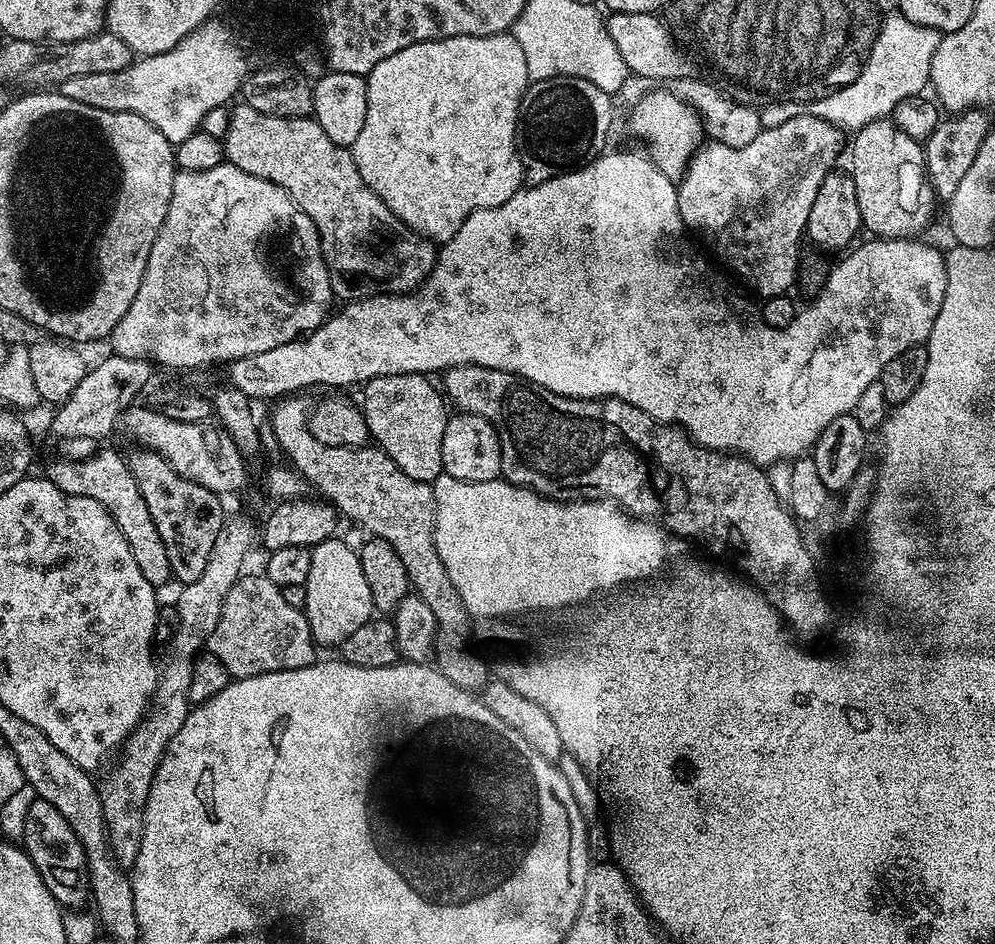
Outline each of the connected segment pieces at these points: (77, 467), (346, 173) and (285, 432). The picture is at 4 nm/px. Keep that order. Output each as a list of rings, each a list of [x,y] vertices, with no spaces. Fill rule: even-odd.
[[[103,448],[93,452],[91,456],[85,456],[83,460],[56,458],[56,461],[49,466],[48,472],[46,471],[46,478],[50,482],[54,482],[54,486],[58,486],[58,490],[62,490],[66,494],[94,498],[94,502],[102,505],[116,519],[118,530],[122,530],[122,534],[130,546],[130,554],[134,554],[134,562],[138,562],[138,570],[142,570],[146,582],[150,582],[157,590],[163,589],[163,584],[167,580],[173,579],[173,574],[170,570],[170,557],[166,555],[166,546],[158,534],[158,526],[154,526],[154,518],[150,518],[146,498],[142,498],[142,490],[138,490],[138,482],[134,478],[134,474],[130,474],[127,459],[123,455],[119,456],[112,448]]]
[[[237,104],[236,109],[233,107],[229,111],[229,126],[222,139],[227,163],[238,166],[238,170],[246,170],[246,174],[268,180],[287,192],[314,222],[320,235],[320,249],[329,269],[337,277],[369,276],[372,280],[388,280],[387,291],[392,294],[407,294],[413,288],[419,288],[436,264],[437,245],[407,228],[389,210],[386,202],[365,186],[358,174],[358,166],[354,166],[351,151],[330,142],[314,118],[274,118],[254,110],[254,106],[249,104]]]
[[[289,394],[271,405],[272,436],[288,455],[287,463],[301,473],[311,487],[313,484],[343,519],[345,516],[361,524],[369,537],[385,540],[394,546],[394,554],[398,554],[402,566],[406,566],[411,591],[419,595],[434,614],[434,667],[450,678],[454,686],[473,694],[479,693],[489,677],[490,668],[472,653],[472,615],[462,602],[462,594],[458,594],[454,582],[450,582],[446,566],[442,566],[442,558],[438,558],[434,546],[436,503],[431,483],[402,474],[402,470],[398,470],[396,463],[378,446],[335,448],[315,440],[308,427],[310,404],[302,397]]]

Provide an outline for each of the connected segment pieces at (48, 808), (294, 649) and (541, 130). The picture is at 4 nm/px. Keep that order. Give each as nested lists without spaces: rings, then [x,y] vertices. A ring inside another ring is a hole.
[[[36,799],[26,813],[25,832],[22,847],[34,862],[38,874],[42,874],[42,882],[46,882],[46,890],[64,910],[80,910],[90,900],[88,887],[88,863],[82,850],[82,842],[70,830],[70,822],[54,810],[54,806],[45,800]]]
[[[267,574],[248,575],[241,575],[230,590],[230,594],[226,594],[226,602],[222,602],[222,614],[218,618],[218,626],[214,626],[214,634],[210,634],[206,645],[210,655],[218,658],[222,666],[226,666],[229,677],[238,680],[258,674],[270,674],[278,670],[298,670],[317,663],[318,645],[312,639],[312,631],[303,611],[286,602],[283,588],[270,582]]]
[[[558,76],[531,81],[520,103],[520,117],[516,123],[523,155],[538,167],[545,168],[548,174],[591,164],[605,151],[604,143],[612,128],[612,102],[611,95],[580,77]]]

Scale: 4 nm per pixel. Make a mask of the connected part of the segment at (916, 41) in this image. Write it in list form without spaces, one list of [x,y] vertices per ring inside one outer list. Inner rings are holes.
[[[892,10],[881,19],[880,32],[858,78],[819,100],[807,101],[807,115],[830,122],[841,130],[849,128],[852,134],[870,122],[891,117],[903,100],[921,95],[923,88],[929,87],[930,62],[934,62],[934,50],[938,50],[941,35],[938,30],[918,26],[900,11]]]

